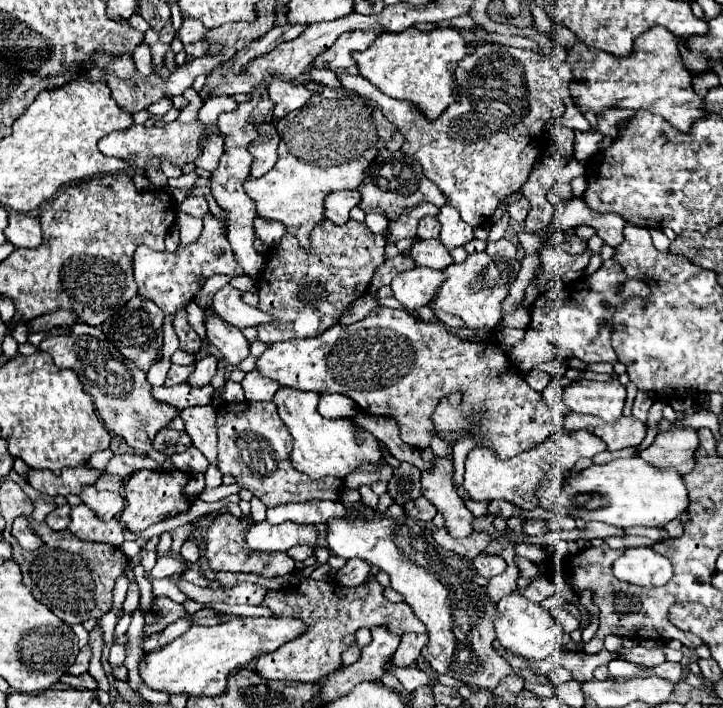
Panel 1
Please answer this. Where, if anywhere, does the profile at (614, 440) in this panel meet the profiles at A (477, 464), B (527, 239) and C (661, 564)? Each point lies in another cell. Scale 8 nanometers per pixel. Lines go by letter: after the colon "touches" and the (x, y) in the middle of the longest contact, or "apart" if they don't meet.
A: touches (588, 432)
B: apart
C: apart

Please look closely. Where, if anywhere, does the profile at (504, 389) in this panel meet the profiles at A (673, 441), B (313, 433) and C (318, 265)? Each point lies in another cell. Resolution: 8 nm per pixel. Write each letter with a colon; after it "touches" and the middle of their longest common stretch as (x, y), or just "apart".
A: apart
B: touches (300, 389)
C: touches (304, 337)

